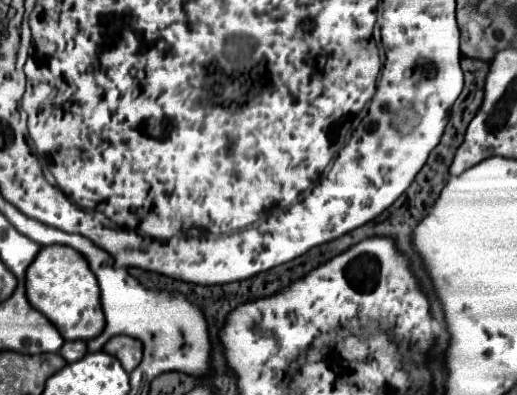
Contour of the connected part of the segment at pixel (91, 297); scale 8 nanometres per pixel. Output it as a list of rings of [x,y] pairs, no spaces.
[[[68,245],[42,247],[26,271],[26,297],[34,309],[40,309],[66,341],[88,341],[102,333],[104,313],[100,307],[100,289],[86,257]]]

